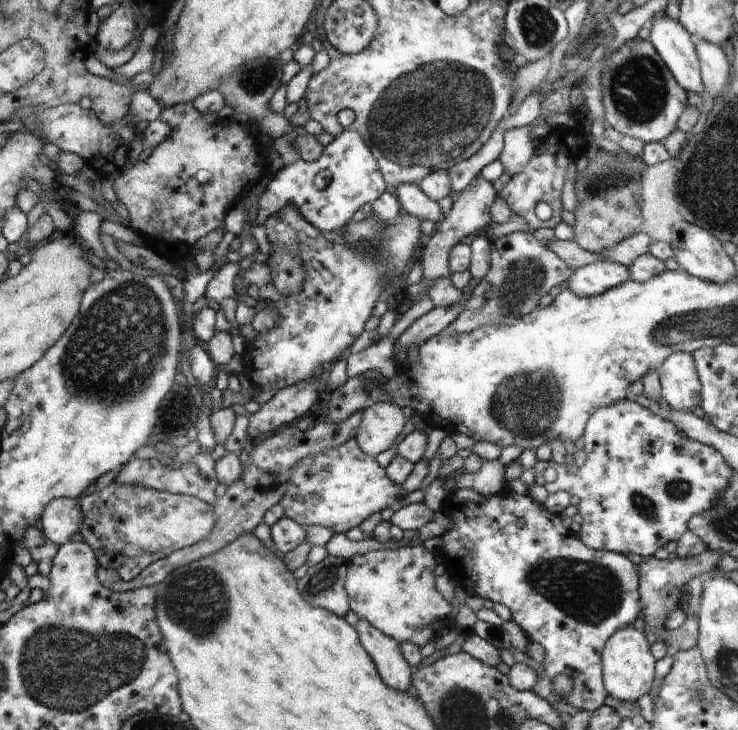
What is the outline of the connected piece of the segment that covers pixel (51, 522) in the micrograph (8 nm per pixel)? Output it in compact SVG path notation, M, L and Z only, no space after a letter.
M55 498L43 514L43 521L40 523L41 530L50 542L58 546L80 528L83 529L84 520L82 512L78 508L76 500L70 498Z

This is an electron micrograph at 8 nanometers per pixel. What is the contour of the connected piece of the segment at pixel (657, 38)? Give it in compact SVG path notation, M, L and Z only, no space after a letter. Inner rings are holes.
M663 13L652 18L652 28L647 38L659 51L680 86L701 95L706 86L695 37L679 22Z

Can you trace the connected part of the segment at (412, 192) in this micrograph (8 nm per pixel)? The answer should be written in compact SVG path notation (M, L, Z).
M403 183L391 191L398 199L401 208L414 218L419 218L421 221L431 220L436 226L442 222L444 214L440 205L432 198L428 198L419 185Z

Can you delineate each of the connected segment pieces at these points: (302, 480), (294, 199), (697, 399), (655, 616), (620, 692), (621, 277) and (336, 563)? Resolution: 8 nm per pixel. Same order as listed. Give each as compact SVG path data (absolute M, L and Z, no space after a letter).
M350 438L338 448L300 460L290 470L286 492L277 503L282 506L285 516L300 526L320 525L336 533L345 533L359 527L368 516L382 512L388 506L392 508L394 502L405 496L402 486L388 478L375 457L364 454L356 440Z
M345 129L324 147L320 158L283 165L271 174L259 196L256 224L265 224L268 217L280 210L294 208L317 230L344 229L360 206L366 202L373 203L387 189L378 160L370 154L358 133Z
M679 352L672 354L657 373L662 397L672 410L694 412L703 402L703 386L699 380L694 355Z
M704 550L700 556L694 558L676 558L674 560L661 560L655 557L646 558L640 566L638 566L638 580L640 580L640 602L644 608L644 614L641 614L644 621L644 629L665 628L665 621L672 610L679 608L679 600L682 596L682 588L687 582L695 576L706 574L712 568L718 566L721 552L714 550Z
M632 626L619 630L606 644L603 650L603 682L607 694L621 702L634 702L642 698L650 690L654 682L654 660L650 654L650 646L642 632Z
M592 262L585 267L575 268L564 287L580 296L600 296L606 290L622 286L626 280L630 280L628 273L628 267L622 264Z
M327 555L299 580L299 590L312 606L332 611L345 618L350 610L345 589L347 560Z

